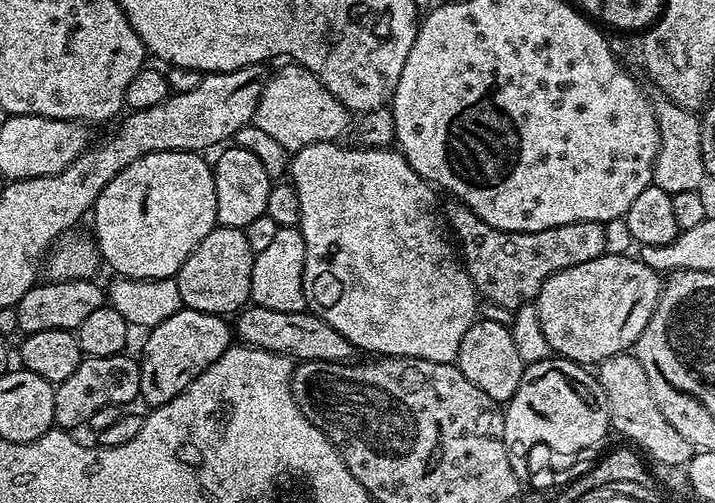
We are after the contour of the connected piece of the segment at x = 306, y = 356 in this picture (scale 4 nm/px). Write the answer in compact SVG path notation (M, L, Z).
M257 304L245 306L235 317L234 336L241 345L270 350L274 354L287 356L293 362L317 360L347 364L355 361L358 356L358 349L342 334L338 334L338 330L330 326L330 322L307 310L287 312L286 310L266 310L266 306Z

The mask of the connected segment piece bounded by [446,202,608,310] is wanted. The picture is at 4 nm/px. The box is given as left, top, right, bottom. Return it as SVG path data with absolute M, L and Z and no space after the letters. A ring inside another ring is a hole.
M452 202L449 205L448 212L446 208L446 220L462 249L464 267L470 274L472 285L476 287L477 293L483 299L485 296L490 303L497 304L500 308L516 310L521 305L531 305L542 290L546 278L550 278L570 266L582 266L582 262L590 262L594 258L605 255L606 252L604 243L607 242L608 236L604 233L606 228L602 224L574 222L541 232L503 232L482 222L482 218L478 218L478 214L474 214L466 205L459 202Z

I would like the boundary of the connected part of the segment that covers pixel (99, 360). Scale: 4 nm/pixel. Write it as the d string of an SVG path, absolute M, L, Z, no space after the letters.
M128 354L118 356L84 356L78 370L70 374L61 384L55 385L55 427L60 430L84 428L102 406L127 406L140 395L140 365Z

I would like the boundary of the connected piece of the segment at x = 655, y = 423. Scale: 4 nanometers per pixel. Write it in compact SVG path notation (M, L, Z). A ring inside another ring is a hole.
M619 352L606 358L595 369L594 375L600 381L608 403L608 422L613 433L625 436L629 445L635 446L649 461L657 465L684 466L694 455L694 446L658 410L654 394L650 390L650 378L642 370L642 362L634 354Z

